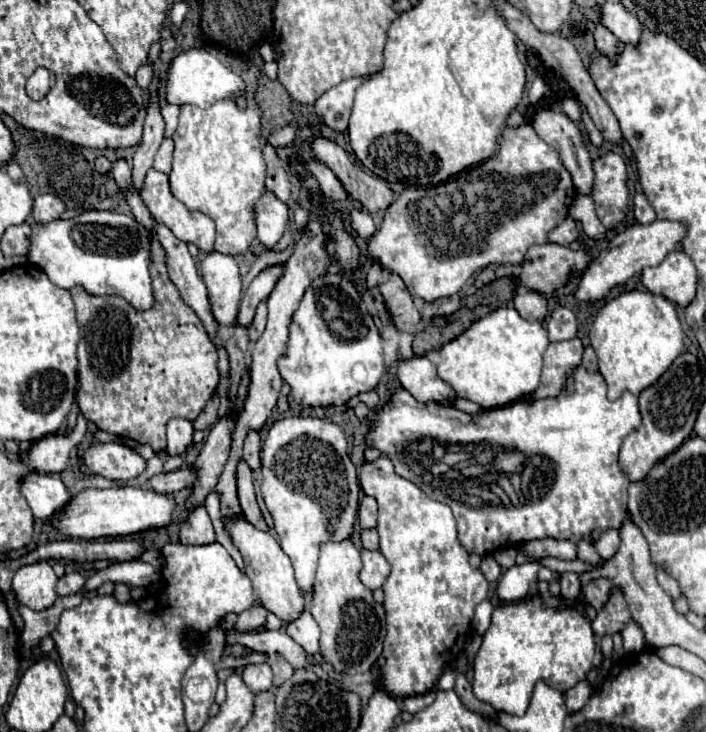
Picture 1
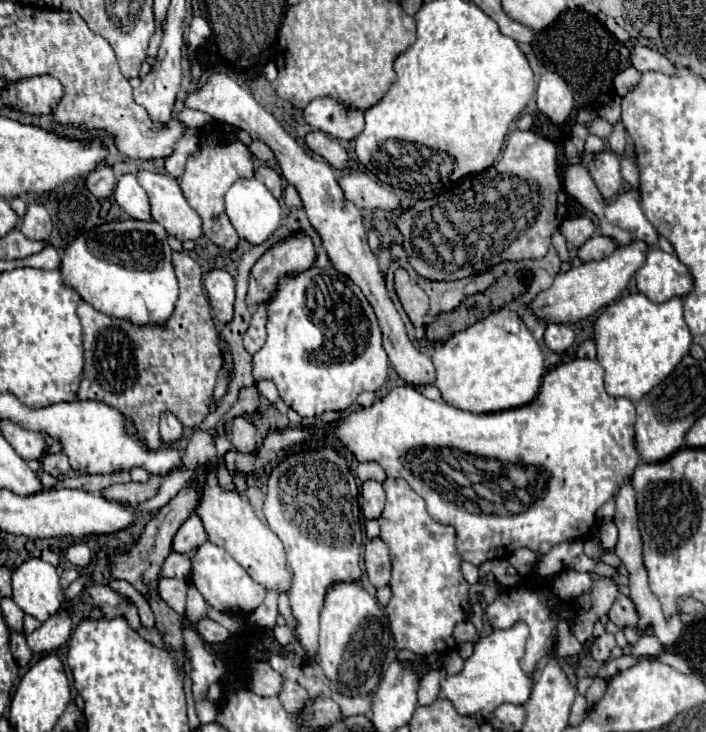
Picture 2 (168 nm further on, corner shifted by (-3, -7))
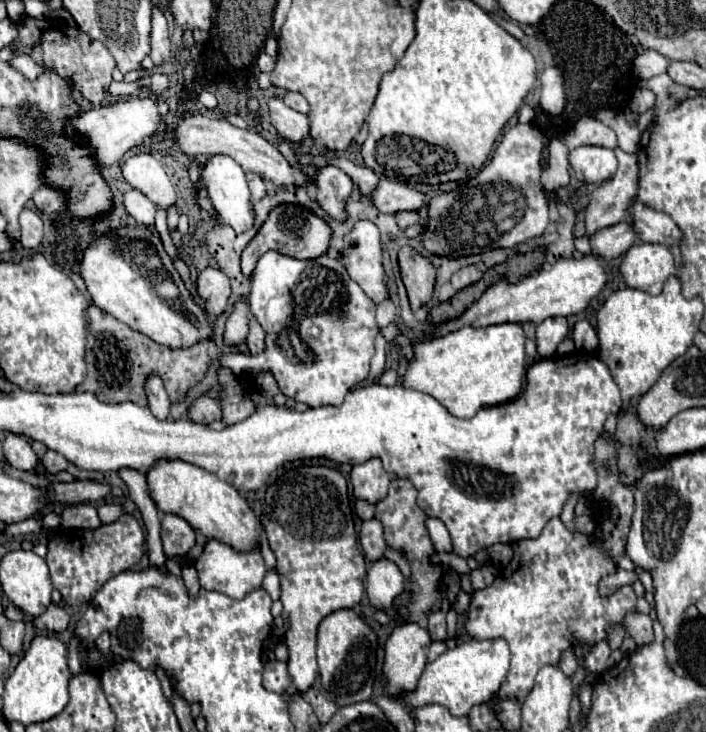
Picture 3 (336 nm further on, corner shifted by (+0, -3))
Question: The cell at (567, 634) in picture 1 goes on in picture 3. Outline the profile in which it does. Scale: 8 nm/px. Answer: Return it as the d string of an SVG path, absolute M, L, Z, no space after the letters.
M503 638L495 640L465 640L453 650L443 652L435 662L429 662L421 674L415 692L405 694L401 700L407 706L419 708L425 704L441 704L453 716L467 716L473 706L485 704L495 698L509 672L509 644Z

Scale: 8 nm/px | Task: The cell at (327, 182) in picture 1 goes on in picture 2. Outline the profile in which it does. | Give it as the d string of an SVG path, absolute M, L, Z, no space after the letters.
M346 174L340 178L340 186L346 198L356 202L360 210L396 210L400 206L400 198L396 196L396 192L368 174Z

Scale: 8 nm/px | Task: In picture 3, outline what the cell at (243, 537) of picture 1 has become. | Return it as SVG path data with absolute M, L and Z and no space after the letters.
M157 462L147 472L147 482L151 498L161 512L171 512L185 518L195 530L207 538L215 538L237 552L251 552L251 548L261 546L261 522L249 508L247 500L231 488L231 484L219 480L215 474L201 470L189 462Z

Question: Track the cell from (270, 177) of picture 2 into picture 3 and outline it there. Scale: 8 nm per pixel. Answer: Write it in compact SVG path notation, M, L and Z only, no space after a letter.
M253 172L247 174L247 180L249 180L249 188L251 188L251 200L257 202L261 200L265 194L267 194L267 188L265 188L265 182L261 176L255 176Z

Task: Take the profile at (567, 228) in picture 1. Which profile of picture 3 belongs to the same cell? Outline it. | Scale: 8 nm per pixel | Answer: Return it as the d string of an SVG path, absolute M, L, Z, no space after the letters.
M615 148L615 156L619 160L617 174L591 194L593 200L585 208L585 228L589 236L601 228L629 220L629 204L637 194L637 156L621 148Z

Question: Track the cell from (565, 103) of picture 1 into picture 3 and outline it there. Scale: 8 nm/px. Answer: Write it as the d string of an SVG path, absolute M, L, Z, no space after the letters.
M591 116L581 118L573 130L567 132L565 136L565 144L569 148L579 148L579 146L603 146L603 148L615 148L617 146L617 138L615 132L611 128L607 128L605 124L597 122Z

